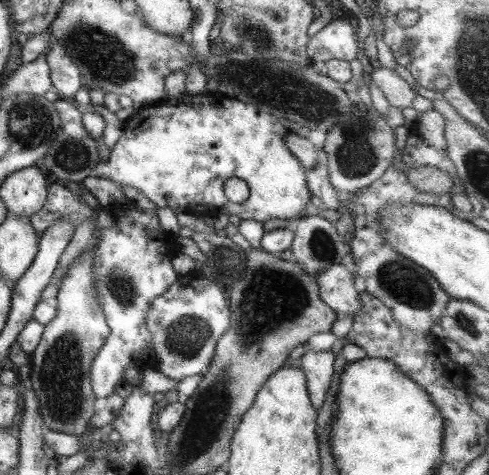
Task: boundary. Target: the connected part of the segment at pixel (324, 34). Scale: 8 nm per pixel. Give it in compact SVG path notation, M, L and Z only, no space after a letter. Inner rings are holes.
M332 20L309 37L306 61L320 65L328 60L352 61L360 48L356 43L355 28L346 20Z

